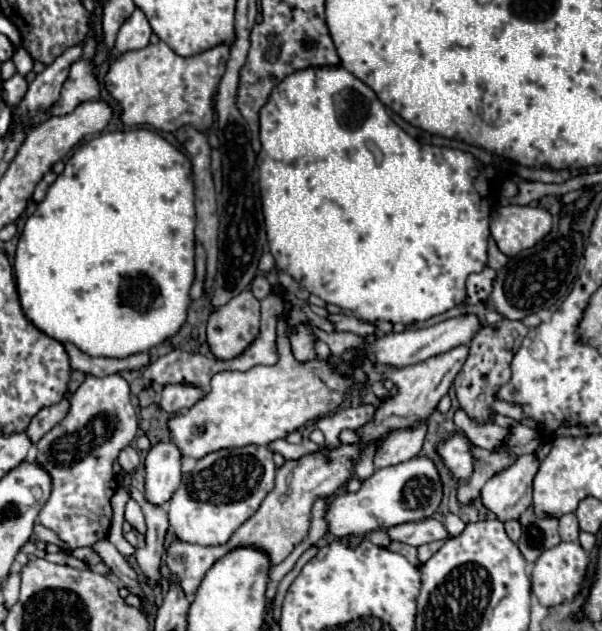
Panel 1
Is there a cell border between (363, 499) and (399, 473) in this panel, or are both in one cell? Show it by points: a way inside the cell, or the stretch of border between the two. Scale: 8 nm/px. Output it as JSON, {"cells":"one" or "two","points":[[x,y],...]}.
{"cells":"one","points":[[380,490]]}

